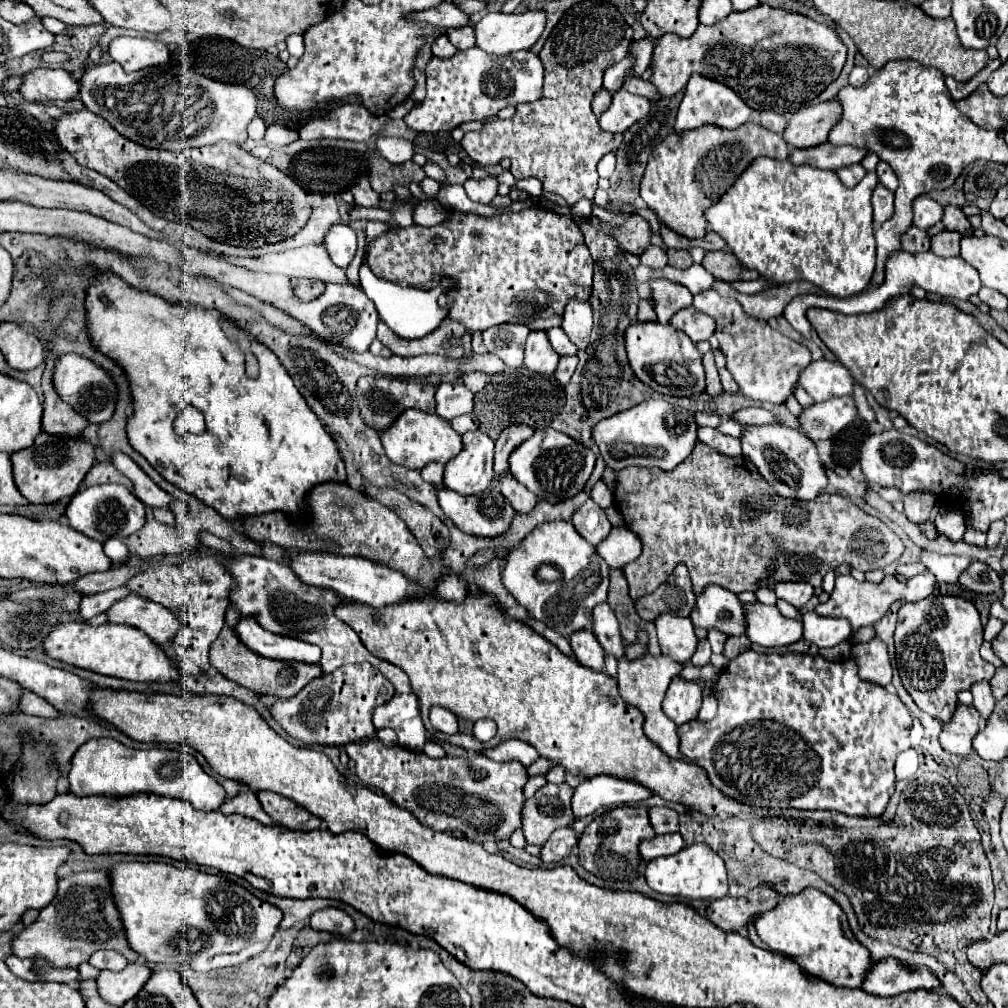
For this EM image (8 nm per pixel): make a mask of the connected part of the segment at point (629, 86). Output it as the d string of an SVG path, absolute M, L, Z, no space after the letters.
M627 76L625 82L623 82L623 88L631 94L641 94L645 98L649 98L651 102L655 102L659 96L657 96L657 90L653 88L653 84L649 80L643 80L639 76Z

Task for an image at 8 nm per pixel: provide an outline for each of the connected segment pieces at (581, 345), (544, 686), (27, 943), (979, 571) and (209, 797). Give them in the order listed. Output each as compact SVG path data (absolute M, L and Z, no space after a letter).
M571 298L565 306L561 328L567 332L567 336L579 350L585 350L589 346L589 334L593 328L593 314L589 302Z
M471 594L465 604L441 604L437 600L413 600L413 604L403 604L401 608L369 608L357 602L345 602L337 610L337 618L349 624L369 648L391 664L397 664L407 672L411 688L421 702L423 724L429 730L429 710L433 706L447 708L459 718L477 722L489 718L497 724L497 734L489 744L479 744L481 750L495 748L497 744L517 738L531 744L539 756L557 762L569 774L579 778L593 778L597 774L619 776L649 788L655 796L661 796L667 802L683 804L689 810L703 812L713 816L725 812L727 816L737 816L741 804L729 796L723 796L721 790L713 788L707 778L707 772L697 764L689 764L681 758L667 756L657 744L653 744L645 732L645 716L641 710L627 706L617 692L617 680L605 672L589 670L577 664L575 658L561 654L557 646L533 632L527 624L507 618L497 606L495 600Z
M93 870L93 872L79 872L79 874L71 874L69 878L61 878L59 880L59 890L57 890L57 896L53 898L53 902L39 912L39 918L33 924L25 926L17 936L13 936L11 948L13 948L15 956L21 956L21 958L37 958L39 956L39 958L47 960L49 964L53 964L55 968L79 968L79 950L99 950L99 948L127 948L127 950L131 950L125 944L125 932L121 932L121 922L119 922L119 916L117 916L117 908L113 908L113 898L109 896L109 878L107 878L107 872Z
M971 562L959 576L959 584L977 594L993 594L1001 590L1001 576L983 562Z
M93 738L85 742L71 760L69 770L71 794L75 796L133 796L133 794L157 794L169 798L181 798L195 810L213 812L227 800L223 786L209 776L193 754L179 750L129 748L113 738Z

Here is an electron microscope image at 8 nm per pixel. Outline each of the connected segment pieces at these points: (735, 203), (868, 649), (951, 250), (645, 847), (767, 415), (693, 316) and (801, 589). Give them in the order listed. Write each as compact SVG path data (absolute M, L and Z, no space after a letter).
M761 156L751 164L749 170L745 170L741 174L741 180L737 180L737 184L733 184L733 188L729 188L729 192L725 192L725 196L705 212L705 216L707 216L707 222L709 222L711 230L715 230L727 242L729 250L735 254L735 258L739 260L739 264L743 268L755 270L761 278L767 278L769 282L775 282L775 284L789 284L789 282L795 282L795 280L805 280L805 282L815 284L817 288L821 288L829 296L851 298L855 294L861 294L871 284L871 276L873 276L873 270L875 270L875 236L873 236L873 210L871 204L875 186L877 186L875 172L867 174L855 188L845 188L835 172L825 172L821 168L813 168L813 166L807 166L807 164L793 166L793 164L789 164L789 160L779 162L779 160Z
M873 638L865 644L851 646L851 658L859 668L859 678L867 682L875 682L879 686L887 686L891 682L891 664L887 646L881 638Z
M941 230L939 234L931 236L931 250L937 256L957 256L959 240L961 240L961 234L951 232L951 230Z
M675 832L675 834L663 834L663 836L649 838L649 840L641 840L639 852L641 852L641 858L645 862L649 862L659 856L671 856L671 854L679 852L683 846L685 846L685 842L681 840L681 834Z
M749 406L749 408L743 408L739 412L733 414L733 420L735 422L741 422L741 424L765 424L765 422L781 422L779 416L775 416L773 412L765 410L765 408L759 408L759 406Z
M693 306L675 312L669 322L673 328L685 332L695 344L701 340L709 340L715 332L715 320L711 316L695 310Z
M781 582L781 584L777 584L775 594L777 594L777 598L787 600L795 608L801 608L813 596L813 586L805 584L805 582Z

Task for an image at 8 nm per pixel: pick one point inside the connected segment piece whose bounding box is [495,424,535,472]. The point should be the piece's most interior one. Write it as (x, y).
(511, 437)

